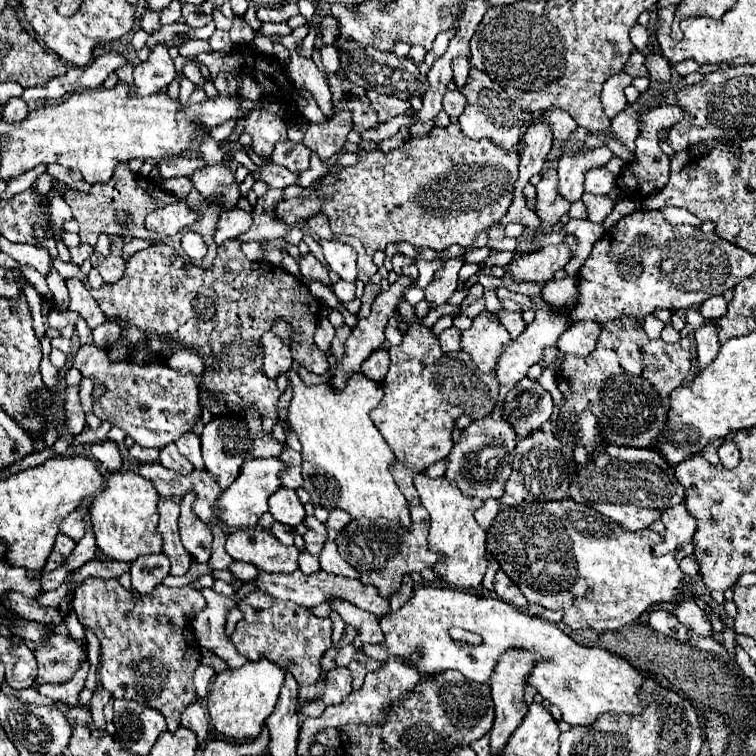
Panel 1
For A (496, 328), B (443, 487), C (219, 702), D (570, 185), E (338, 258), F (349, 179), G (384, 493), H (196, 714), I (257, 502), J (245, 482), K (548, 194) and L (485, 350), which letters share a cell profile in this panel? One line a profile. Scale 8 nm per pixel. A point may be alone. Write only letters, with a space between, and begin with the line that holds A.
A L
B
C
D
E
F
G
H
I J
K

